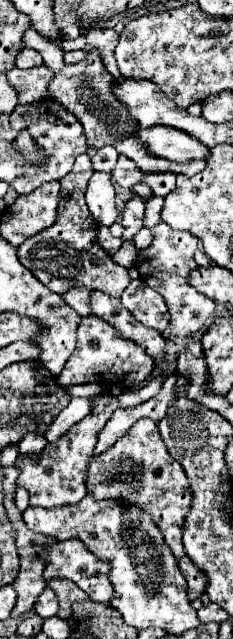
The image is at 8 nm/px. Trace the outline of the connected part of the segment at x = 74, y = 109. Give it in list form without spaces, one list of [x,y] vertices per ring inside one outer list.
[[[29,29],[25,33],[25,47],[35,49],[41,53],[45,65],[49,69],[53,69],[57,75],[49,85],[49,95],[59,101],[61,105],[65,105],[75,117],[77,121],[83,125],[85,129],[85,137],[87,137],[87,145],[89,147],[105,147],[111,145],[115,147],[119,153],[127,155],[131,161],[135,161],[139,165],[139,169],[143,169],[143,173],[175,173],[175,175],[195,175],[201,173],[205,167],[205,161],[187,161],[187,163],[159,163],[159,157],[151,157],[151,153],[147,153],[147,149],[143,149],[143,145],[139,145],[139,125],[135,125],[135,121],[131,121],[131,117],[127,117],[127,109],[123,109],[123,105],[119,105],[119,101],[115,101],[115,97],[111,97],[111,73],[107,73],[107,69],[101,63],[101,57],[97,51],[89,51],[87,57],[75,65],[65,65],[63,61],[63,51],[53,45],[47,43],[45,37],[41,37],[39,33],[35,33],[35,29]]]

